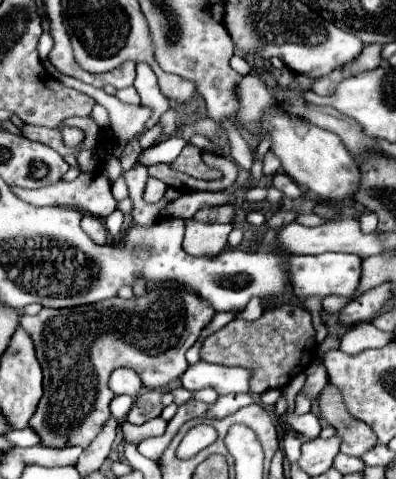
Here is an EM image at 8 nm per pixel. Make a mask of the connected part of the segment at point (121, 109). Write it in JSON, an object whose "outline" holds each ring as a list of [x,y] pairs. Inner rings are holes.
{"outline":[[[48,61],[44,63],[44,67],[56,77],[60,79],[60,83],[76,89],[76,91],[82,91],[82,93],[88,93],[94,97],[94,101],[98,101],[100,105],[104,105],[110,113],[110,127],[116,135],[120,135],[122,139],[126,141],[132,141],[138,133],[142,133],[142,127],[144,127],[144,121],[150,119],[150,109],[144,107],[144,105],[128,105],[128,103],[122,103],[118,101],[114,95],[108,95],[104,93],[102,89],[96,89],[96,87],[90,87],[78,79],[72,79],[68,75],[62,75],[60,71],[56,71]]]}

